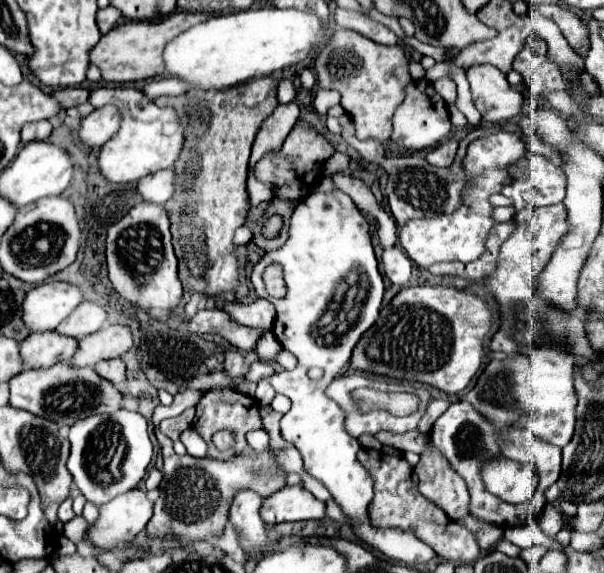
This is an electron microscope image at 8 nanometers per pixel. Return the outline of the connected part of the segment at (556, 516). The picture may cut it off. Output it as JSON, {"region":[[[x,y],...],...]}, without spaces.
{"region":[[[547,504],[547,506],[543,508],[543,516],[541,516],[541,520],[539,520],[539,528],[541,528],[547,536],[553,538],[563,526],[565,526],[563,514],[561,514],[553,504]]]}

